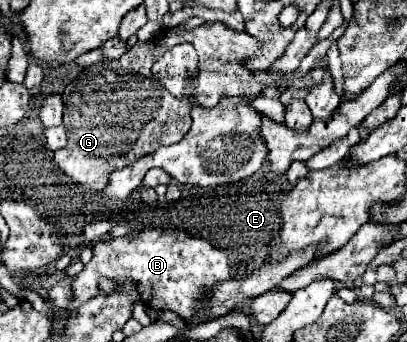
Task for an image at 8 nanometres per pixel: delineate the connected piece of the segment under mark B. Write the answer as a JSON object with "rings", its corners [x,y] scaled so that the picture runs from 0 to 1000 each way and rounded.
{"rings":[[[378,667],[378,673],[359,673],[344,690],[383,690],[383,702],[329,702],[329,696],[285,696],[270,708],[241,708],[231,713],[231,754],[206,778],[206,789],[177,813],[177,848],[182,848],[182,877],[172,883],[172,906],[187,906],[197,889],[206,889],[211,877],[241,865],[246,842],[241,842],[241,819],[251,807],[260,813],[319,813],[339,825],[339,848],[344,848],[344,871],[354,871],[354,895],[359,901],[378,901],[378,906],[423,906],[428,918],[437,918],[452,936],[467,936],[482,912],[482,901],[511,895],[516,883],[486,883],[482,865],[501,848],[501,842],[521,842],[536,825],[565,819],[565,766],[560,754],[521,725],[506,702],[482,696],[457,684],[452,673],[398,673],[398,667]]]}

